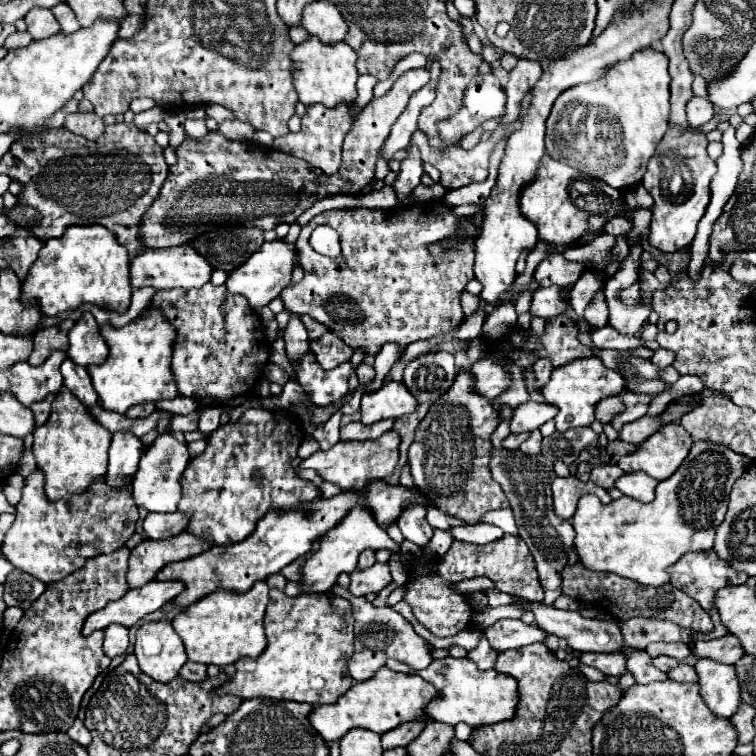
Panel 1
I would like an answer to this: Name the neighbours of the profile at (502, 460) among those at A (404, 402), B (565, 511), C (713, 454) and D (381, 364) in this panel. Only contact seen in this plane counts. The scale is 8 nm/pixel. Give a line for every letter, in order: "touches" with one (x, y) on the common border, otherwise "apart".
A: apart
B: touches (552, 502)
C: touches (573, 530)
D: apart

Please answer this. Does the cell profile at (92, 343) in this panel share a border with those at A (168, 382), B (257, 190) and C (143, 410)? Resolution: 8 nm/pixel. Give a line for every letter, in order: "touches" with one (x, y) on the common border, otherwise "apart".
A: touches (107, 348)
B: apart
C: apart

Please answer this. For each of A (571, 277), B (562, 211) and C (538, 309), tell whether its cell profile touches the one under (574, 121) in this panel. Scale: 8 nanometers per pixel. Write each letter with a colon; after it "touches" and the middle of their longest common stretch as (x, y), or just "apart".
A: apart
B: touches (583, 172)
C: apart

